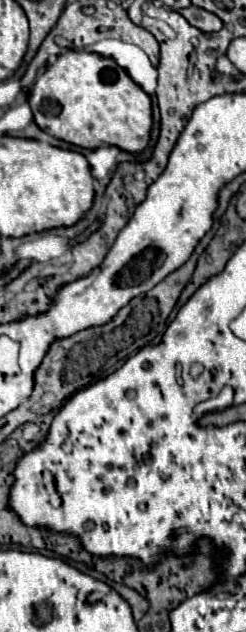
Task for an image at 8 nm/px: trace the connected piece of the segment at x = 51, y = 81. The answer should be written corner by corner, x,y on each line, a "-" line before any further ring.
65,51
57,57
55,65
47,67
35,81
29,93
29,105
35,115
35,123
55,139
63,139
83,149
97,149
115,145
127,153
141,153
151,137
153,107
151,97
121,69
113,59
101,57
97,53
77,53

